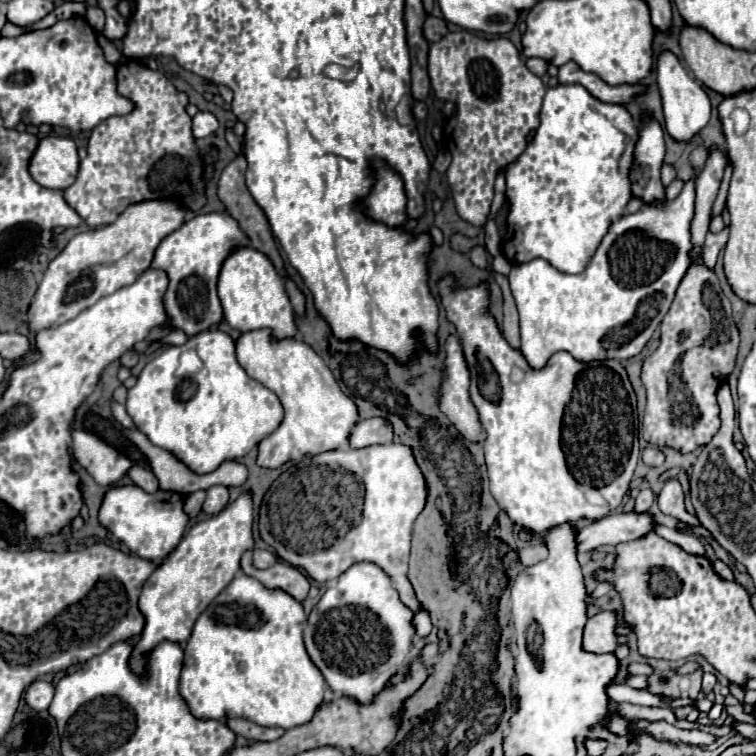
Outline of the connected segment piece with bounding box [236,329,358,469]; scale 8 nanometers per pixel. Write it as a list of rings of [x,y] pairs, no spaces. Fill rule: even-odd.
[[[268,329],[242,333],[236,341],[236,355],[244,371],[260,385],[274,391],[286,411],[276,433],[258,445],[258,465],[278,469],[286,461],[296,461],[304,455],[318,455],[324,451],[348,445],[350,431],[358,421],[358,407],[350,397],[338,389],[334,375],[320,355],[310,345],[298,339],[272,339]]]

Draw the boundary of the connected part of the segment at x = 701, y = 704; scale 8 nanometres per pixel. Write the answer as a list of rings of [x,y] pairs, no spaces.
[[[706,697],[699,701],[691,700],[689,698],[681,698],[681,706],[694,705],[703,714],[708,714],[713,704],[714,703]]]

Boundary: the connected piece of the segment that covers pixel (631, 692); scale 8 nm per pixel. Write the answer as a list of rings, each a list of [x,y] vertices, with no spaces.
[[[614,683],[607,688],[607,694],[616,702],[629,702],[636,705],[647,707],[665,708],[670,706],[672,709],[678,707],[678,701],[666,703],[661,696],[651,694],[645,690],[634,689],[626,684]]]

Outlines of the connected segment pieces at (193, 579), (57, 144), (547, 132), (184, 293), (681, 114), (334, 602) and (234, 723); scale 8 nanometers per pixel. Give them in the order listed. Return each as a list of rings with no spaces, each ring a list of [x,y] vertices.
[[[242,493],[234,503],[222,509],[218,515],[198,521],[178,543],[178,547],[160,563],[160,567],[148,577],[140,595],[140,611],[146,617],[146,625],[140,641],[134,647],[132,667],[142,671],[146,667],[146,655],[160,641],[168,639],[184,643],[190,637],[190,629],[202,609],[234,579],[240,571],[240,557],[244,551],[254,549],[254,505],[252,493]]]
[[[46,137],[40,141],[32,161],[30,175],[46,189],[68,189],[78,175],[78,151],[68,137]]]
[[[556,85],[556,87],[550,87],[546,91],[546,95],[544,95],[544,103],[542,103],[542,111],[540,111],[540,127],[536,129],[534,139],[528,143],[526,151],[514,163],[510,163],[508,169],[506,169],[506,199],[510,201],[510,213],[508,213],[508,231],[506,231],[504,239],[502,239],[504,257],[510,259],[512,263],[528,263],[528,261],[532,261],[536,257],[542,257],[552,267],[556,267],[558,271],[564,271],[564,273],[580,273],[580,271],[584,271],[590,257],[594,255],[598,243],[606,235],[608,225],[612,221],[616,221],[624,213],[624,207],[630,201],[632,191],[630,191],[628,173],[630,173],[630,167],[632,167],[632,161],[634,161],[634,145],[636,145],[636,141],[638,141],[638,125],[634,123],[634,117],[622,105],[612,105],[612,103],[598,101],[582,85]]]
[[[228,213],[198,215],[162,239],[152,267],[164,269],[168,273],[170,285],[164,295],[164,307],[174,327],[182,329],[186,335],[198,335],[222,319],[224,313],[218,301],[216,281],[222,263],[236,251],[238,245],[250,245],[250,239],[240,229],[238,221]]]
[[[662,51],[656,59],[656,81],[662,95],[666,131],[676,141],[690,141],[702,127],[706,127],[710,119],[710,99],[702,85],[690,75],[690,71],[680,63],[680,59],[672,51]]]
[[[354,563],[350,569],[346,569],[336,583],[332,583],[312,613],[308,615],[306,627],[304,627],[304,643],[310,659],[314,665],[322,671],[328,687],[334,693],[340,693],[360,705],[372,703],[384,689],[390,689],[390,679],[406,665],[412,637],[414,637],[414,625],[412,625],[414,613],[400,601],[398,591],[392,587],[390,577],[374,563]]]
[[[228,719],[226,725],[234,733],[238,733],[238,735],[242,735],[246,739],[252,739],[252,741],[274,741],[274,739],[278,739],[278,737],[284,735],[284,729],[260,727],[260,725],[254,725],[254,723],[246,721],[246,719]]]

